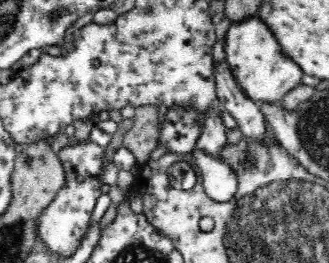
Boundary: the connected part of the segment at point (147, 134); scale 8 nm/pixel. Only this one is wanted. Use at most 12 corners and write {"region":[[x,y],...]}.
{"region":[[156,106],[136,107],[136,124],[122,148],[140,167],[160,142]]}

